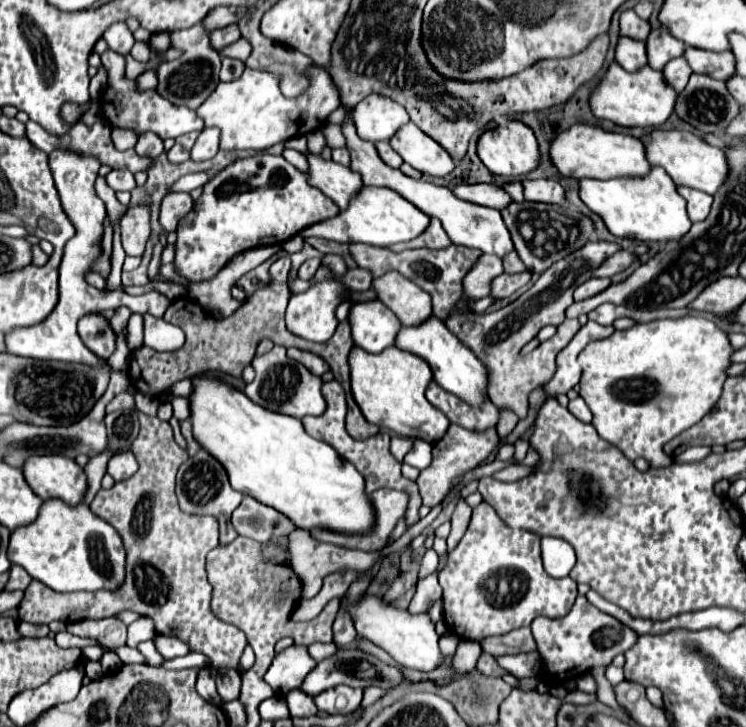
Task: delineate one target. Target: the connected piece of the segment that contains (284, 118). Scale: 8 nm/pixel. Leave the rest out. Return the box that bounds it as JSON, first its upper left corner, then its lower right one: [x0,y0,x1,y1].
[197,67,339,151]

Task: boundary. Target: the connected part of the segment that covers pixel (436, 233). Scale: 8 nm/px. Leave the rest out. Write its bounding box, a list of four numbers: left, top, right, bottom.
[391,219,451,251]

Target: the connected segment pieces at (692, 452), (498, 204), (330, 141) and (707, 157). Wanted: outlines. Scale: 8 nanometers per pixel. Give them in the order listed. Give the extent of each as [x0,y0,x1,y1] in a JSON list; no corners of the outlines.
[[675,447,711,463],[453,183,511,209],[321,122,346,149],[645,129,729,195]]

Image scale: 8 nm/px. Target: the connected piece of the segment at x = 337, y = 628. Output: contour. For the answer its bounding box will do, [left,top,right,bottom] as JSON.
[333,607,357,647]

